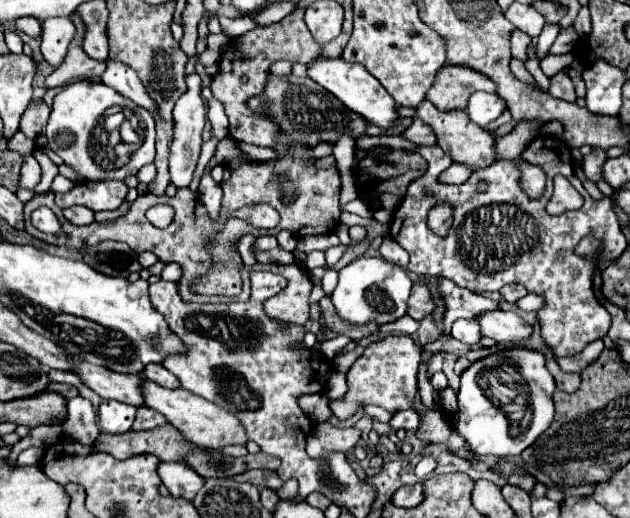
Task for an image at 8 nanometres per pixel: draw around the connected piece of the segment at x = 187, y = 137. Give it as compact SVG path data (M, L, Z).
M189 74L187 76L187 92L177 100L175 110L173 110L173 120L175 120L175 134L173 134L173 144L171 144L171 154L169 154L169 172L171 172L171 182L177 188L189 186L193 172L197 168L197 160L201 154L201 144L203 144L203 126L205 126L205 102L201 98L201 76L199 74Z

